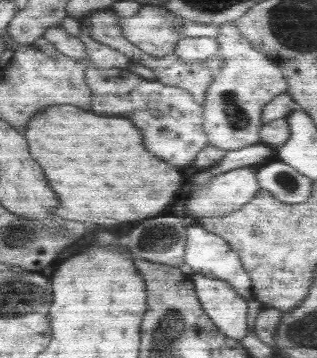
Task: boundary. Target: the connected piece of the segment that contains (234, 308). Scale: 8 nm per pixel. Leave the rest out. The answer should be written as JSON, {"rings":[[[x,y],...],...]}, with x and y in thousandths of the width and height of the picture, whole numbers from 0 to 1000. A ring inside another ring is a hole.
{"rings":[[[599,768],[618,818],[647,877],[675,908],[722,944],[760,950],[785,922],[779,916],[779,841],[707,782]]]}

